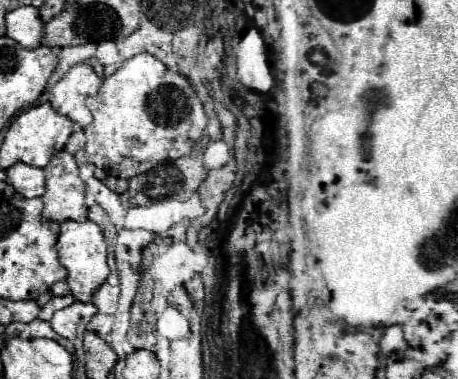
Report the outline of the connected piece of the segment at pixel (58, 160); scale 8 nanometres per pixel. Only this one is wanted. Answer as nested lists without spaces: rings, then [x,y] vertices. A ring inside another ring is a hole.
[[[60,150],[52,156],[46,172],[46,192],[42,196],[42,216],[52,222],[76,220],[84,222],[88,208],[84,202],[86,184],[78,176],[78,166],[72,154]]]

